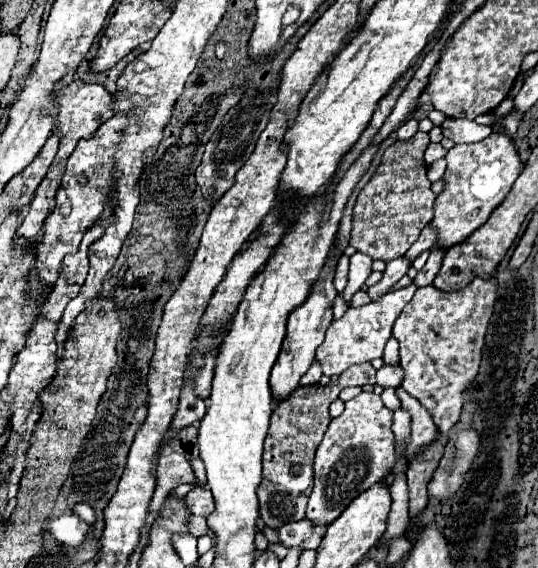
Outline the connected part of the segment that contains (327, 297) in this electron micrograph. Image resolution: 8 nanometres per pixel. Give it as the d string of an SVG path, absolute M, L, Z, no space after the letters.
M332 252L322 268L322 276L318 278L318 284L314 284L314 292L310 294L310 300L306 300L306 304L302 304L302 308L296 308L290 314L290 320L286 326L286 340L282 344L282 352L280 352L280 356L272 368L272 374L270 374L270 388L272 388L272 396L276 402L290 398L290 394L300 386L300 378L306 374L306 370L314 362L316 348L324 342L326 328L332 322L332 302L338 294L332 284L334 270L336 270L336 258Z

